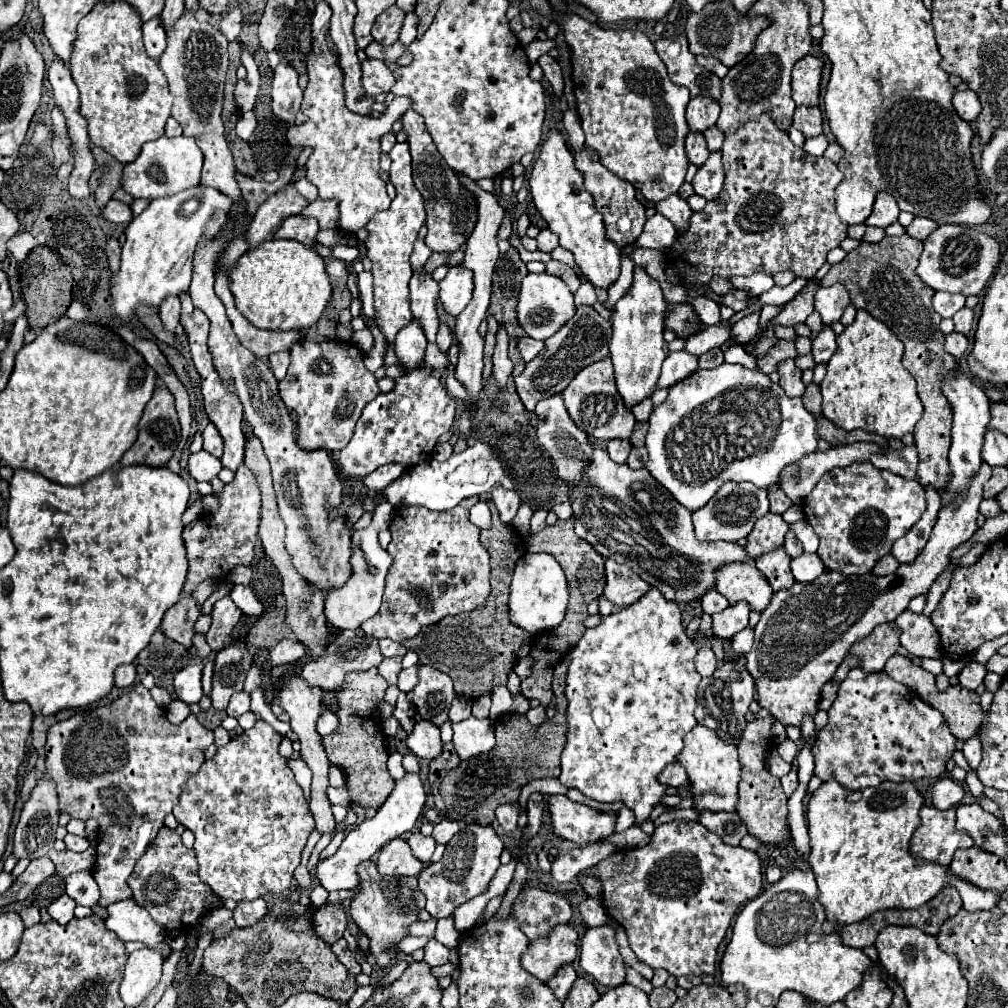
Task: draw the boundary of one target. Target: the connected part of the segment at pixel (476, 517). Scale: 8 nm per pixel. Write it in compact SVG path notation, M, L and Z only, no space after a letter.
M478 501L472 509L470 509L470 521L474 525L478 525L480 529L488 529L490 527L490 507L486 501Z

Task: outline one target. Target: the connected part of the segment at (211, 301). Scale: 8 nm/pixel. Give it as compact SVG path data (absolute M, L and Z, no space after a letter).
M224 231L222 237L206 241L198 247L198 253L194 255L190 295L194 305L200 311L204 311L204 315L210 319L208 341L210 341L210 351L214 353L214 361L218 365L218 373L222 373L222 377L234 379L238 399L244 407L244 419L252 425L252 431L260 439L264 447L264 455L270 461L280 517L286 523L286 551L290 553L296 571L310 583L310 587L314 591L328 593L330 589L342 587L344 581L348 581L352 575L350 533L346 533L346 525L342 517L336 517L334 521L330 521L324 509L326 499L330 501L332 507L340 507L342 485L332 465L332 459L326 451L300 449L300 445L296 443L296 427L294 427L294 421L290 419L286 405L280 399L276 377L270 373L270 367L262 359L258 359L250 349L246 349L238 341L232 329L232 323L226 317L226 309L218 299L218 295L214 293L214 263L218 255L224 251L226 243L232 241L226 237L232 237L232 231Z

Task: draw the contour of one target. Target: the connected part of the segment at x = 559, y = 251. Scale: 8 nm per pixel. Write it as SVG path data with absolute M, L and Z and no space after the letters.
M559 245L551 252L551 255L554 260L564 262L568 266L572 267L572 269L574 269L580 277L581 282L586 282L586 280L582 277L581 271L576 265L576 262L574 261L574 256L572 255L572 253L570 253L570 251L564 249Z

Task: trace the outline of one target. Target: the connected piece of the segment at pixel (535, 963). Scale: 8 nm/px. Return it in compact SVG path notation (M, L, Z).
M570 923L556 925L550 935L528 943L526 953L522 955L522 967L546 983L560 965L576 959L576 941L578 933Z

